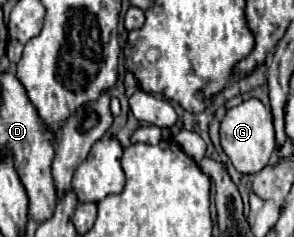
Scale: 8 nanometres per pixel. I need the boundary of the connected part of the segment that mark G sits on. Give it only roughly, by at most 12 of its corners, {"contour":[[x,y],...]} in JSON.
{"contour":[[230,108],[220,142],[238,172],[260,172],[276,148],[270,110]]}

